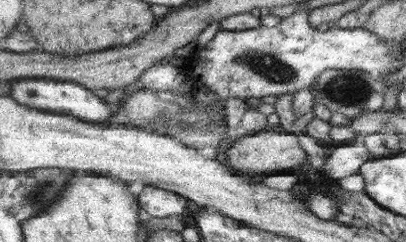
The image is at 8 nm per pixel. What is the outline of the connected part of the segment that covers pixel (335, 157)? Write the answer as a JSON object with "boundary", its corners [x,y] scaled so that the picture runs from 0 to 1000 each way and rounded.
{"boundary":[[[882,562],[874,583],[842,591],[820,624],[808,628],[803,682],[793,711],[815,744],[847,740],[847,731],[884,719],[889,694],[916,657],[892,566]]]}

